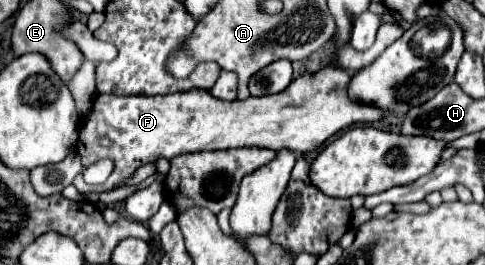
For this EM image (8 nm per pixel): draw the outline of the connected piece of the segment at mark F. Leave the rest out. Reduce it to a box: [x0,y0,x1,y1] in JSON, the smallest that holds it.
[73,67,383,193]

